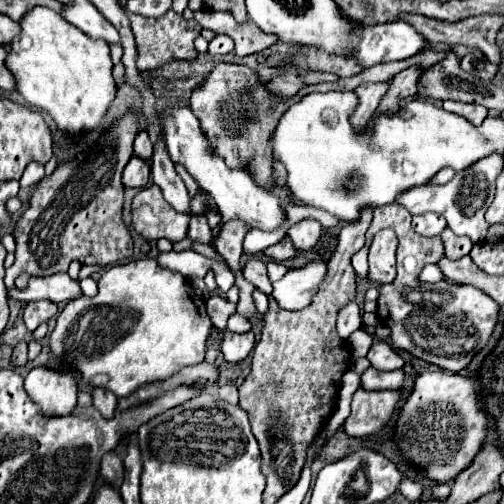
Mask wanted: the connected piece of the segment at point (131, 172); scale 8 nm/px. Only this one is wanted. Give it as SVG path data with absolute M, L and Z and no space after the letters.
M136 154L130 158L130 162L124 168L124 186L144 188L150 180L150 162L144 158L136 158Z

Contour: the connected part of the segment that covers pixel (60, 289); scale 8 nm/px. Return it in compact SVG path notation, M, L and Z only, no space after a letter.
M52 274L46 278L30 278L26 290L10 290L8 296L22 300L22 302L32 302L32 300L52 300L56 304L68 302L72 298L78 298L82 294L78 280L70 278L68 274Z

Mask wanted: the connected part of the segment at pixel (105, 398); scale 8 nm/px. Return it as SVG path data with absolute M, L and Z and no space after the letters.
M92 390L92 398L94 398L94 408L104 416L104 418L112 418L116 408L118 408L118 398L108 392L108 390Z

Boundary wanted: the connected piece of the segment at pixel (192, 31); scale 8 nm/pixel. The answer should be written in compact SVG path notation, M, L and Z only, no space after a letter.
M168 12L164 18L156 18L156 20L130 14L130 24L132 24L132 32L136 36L138 68L140 70L156 70L156 68L160 68L168 62L174 62L174 60L186 60L186 62L196 60L198 50L194 46L194 40L202 28L194 20L184 20L176 12Z

